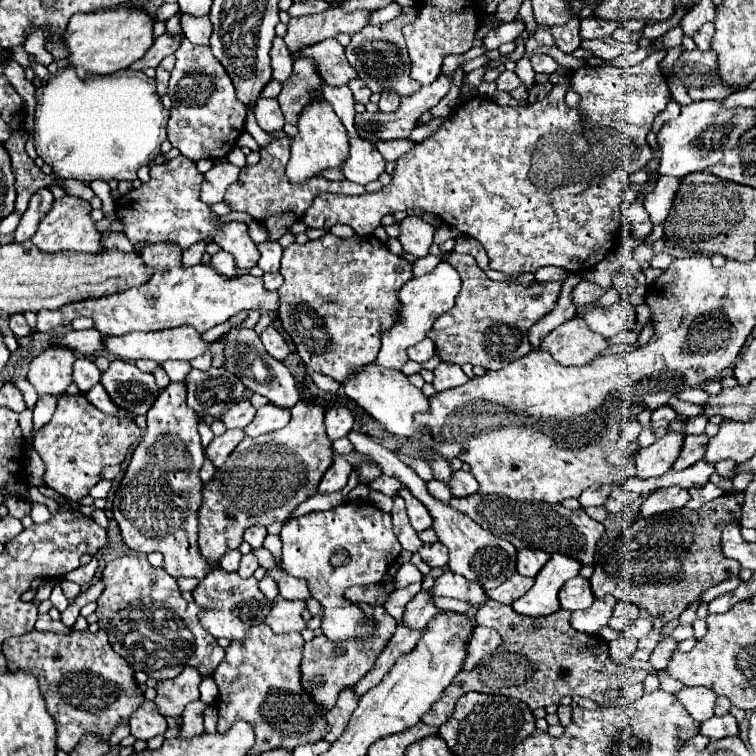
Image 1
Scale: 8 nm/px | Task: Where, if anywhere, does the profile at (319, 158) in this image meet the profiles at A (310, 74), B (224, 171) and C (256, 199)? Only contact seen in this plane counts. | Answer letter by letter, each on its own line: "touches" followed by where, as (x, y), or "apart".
A: touches (303, 108)
B: apart
C: touches (286, 172)

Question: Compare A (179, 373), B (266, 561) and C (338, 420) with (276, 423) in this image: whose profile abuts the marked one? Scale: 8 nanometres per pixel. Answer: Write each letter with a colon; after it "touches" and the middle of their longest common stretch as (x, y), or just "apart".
A: apart
B: apart
C: apart

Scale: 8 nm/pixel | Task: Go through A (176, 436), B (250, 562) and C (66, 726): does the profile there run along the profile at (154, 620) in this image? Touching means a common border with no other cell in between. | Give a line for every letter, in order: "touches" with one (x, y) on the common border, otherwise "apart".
A: touches (169, 574)
B: apart
C: touches (115, 650)

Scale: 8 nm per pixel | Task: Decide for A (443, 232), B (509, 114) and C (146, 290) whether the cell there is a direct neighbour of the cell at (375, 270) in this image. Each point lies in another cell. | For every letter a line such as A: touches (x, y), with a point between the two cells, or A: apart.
A: apart
B: touches (364, 235)
C: touches (278, 304)

